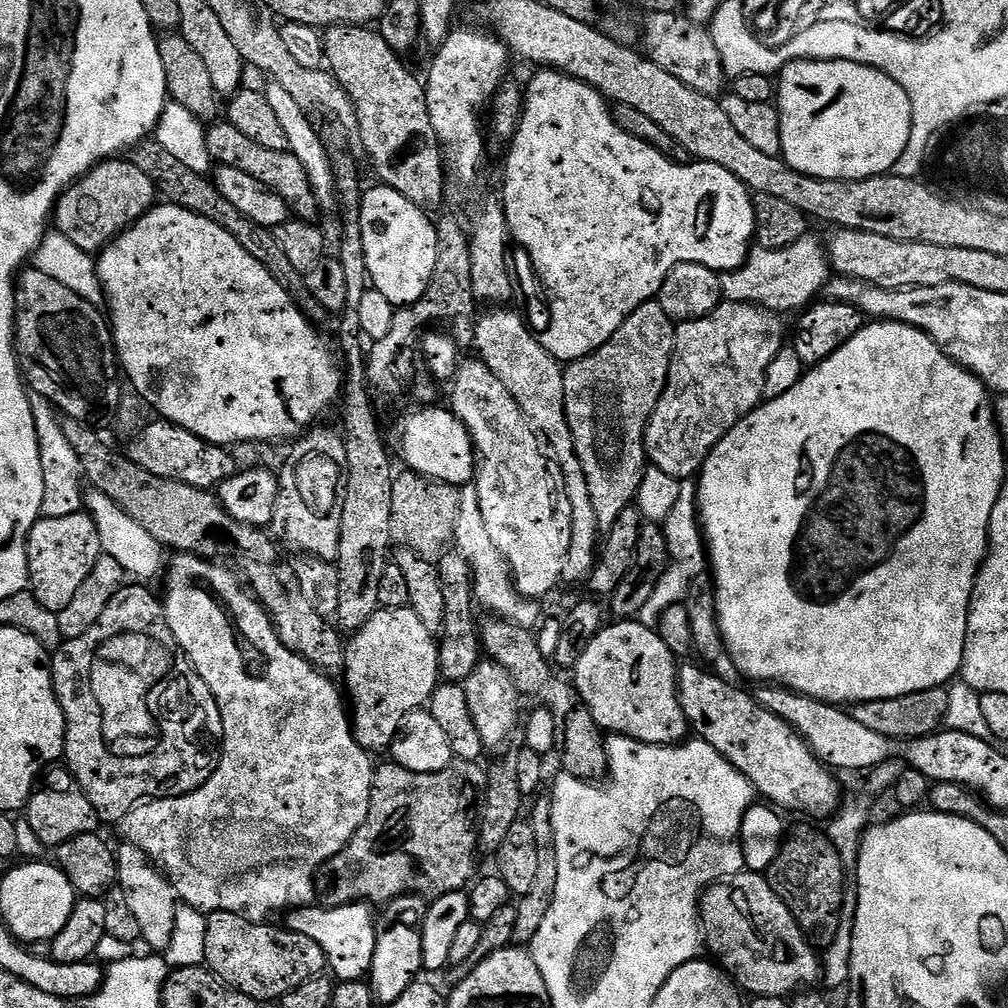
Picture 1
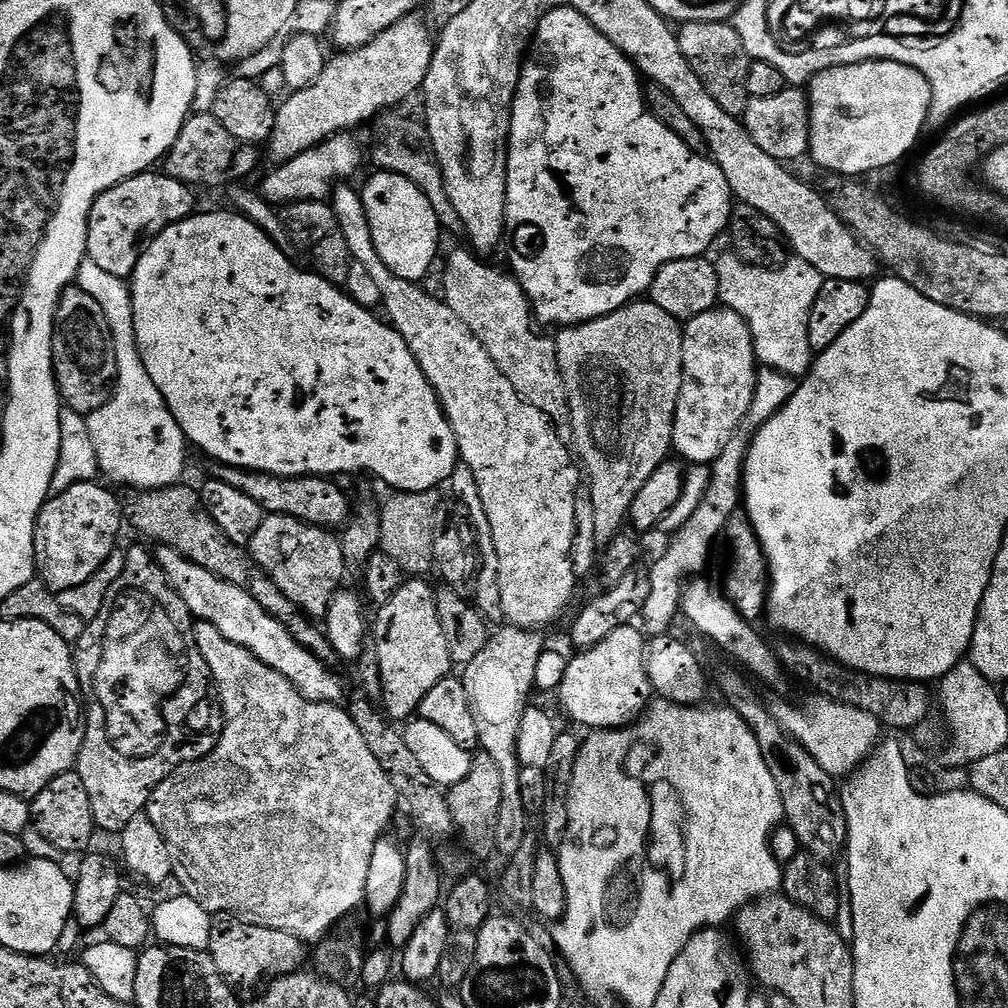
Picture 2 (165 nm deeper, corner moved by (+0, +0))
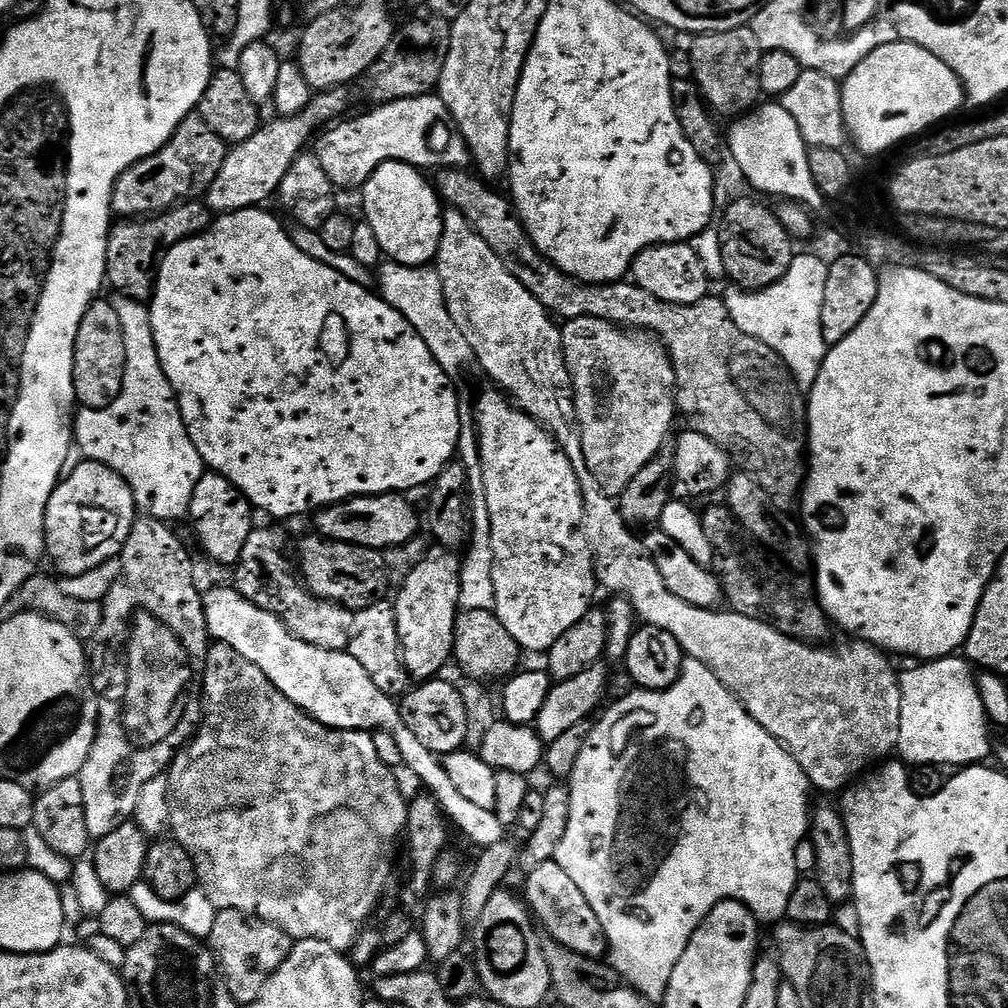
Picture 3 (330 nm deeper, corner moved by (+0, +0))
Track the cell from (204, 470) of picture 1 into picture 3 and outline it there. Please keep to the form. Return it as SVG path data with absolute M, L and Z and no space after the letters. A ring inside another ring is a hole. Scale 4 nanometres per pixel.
M383 492L377 496L352 496L337 504L321 508L315 513L315 535L334 542L350 542L354 546L387 550L413 540L421 531L422 516L416 513L407 495Z

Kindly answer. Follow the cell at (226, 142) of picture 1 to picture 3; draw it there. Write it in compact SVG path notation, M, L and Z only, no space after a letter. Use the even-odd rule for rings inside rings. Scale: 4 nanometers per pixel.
M193 114L183 120L178 130L154 154L142 158L120 175L112 191L112 211L120 218L148 218L153 214L168 211L178 204L203 197L208 191L210 182L218 178L222 162L226 162L229 145L206 122Z

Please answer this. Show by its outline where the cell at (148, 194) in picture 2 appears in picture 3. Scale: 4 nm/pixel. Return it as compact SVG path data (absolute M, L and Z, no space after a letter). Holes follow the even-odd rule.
M194 199L145 220L124 218L113 223L106 246L107 283L113 284L119 295L128 296L131 300L151 301L156 287L158 257L169 252L178 242L206 231L213 219L214 213L207 203Z

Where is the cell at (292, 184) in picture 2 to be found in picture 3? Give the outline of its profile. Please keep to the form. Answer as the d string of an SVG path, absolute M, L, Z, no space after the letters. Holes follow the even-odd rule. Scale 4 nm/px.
M429 94L392 100L389 104L369 107L369 112L353 120L341 119L319 133L314 154L320 159L326 178L338 190L363 189L374 170L386 162L402 162L421 170L446 168L467 169L470 164L468 147L439 95ZM329 131L329 132L328 132ZM324 132L324 133L323 133ZM320 140L320 141L319 141Z

